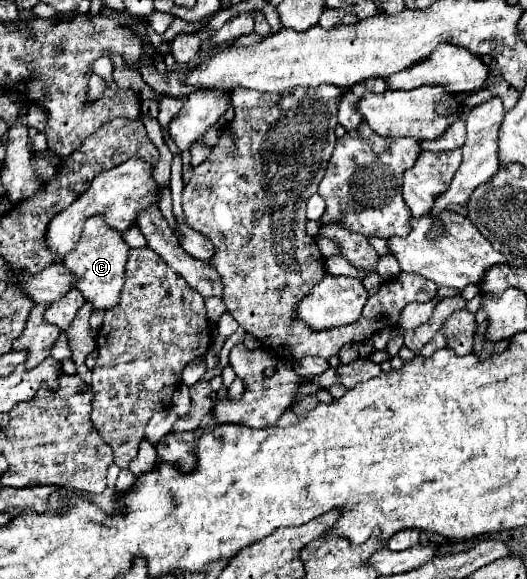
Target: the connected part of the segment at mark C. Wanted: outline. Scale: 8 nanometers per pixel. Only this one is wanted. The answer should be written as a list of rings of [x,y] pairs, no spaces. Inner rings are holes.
[[[95,215],[91,219],[87,219],[75,251],[71,251],[71,255],[65,255],[63,265],[75,273],[75,277],[77,277],[75,287],[79,291],[83,291],[85,299],[89,303],[93,303],[95,309],[105,311],[105,309],[115,307],[115,303],[119,301],[119,293],[121,293],[121,287],[125,281],[127,253],[129,253],[129,245],[123,241],[123,235],[119,231],[107,227],[107,223],[103,223],[101,215]]]

